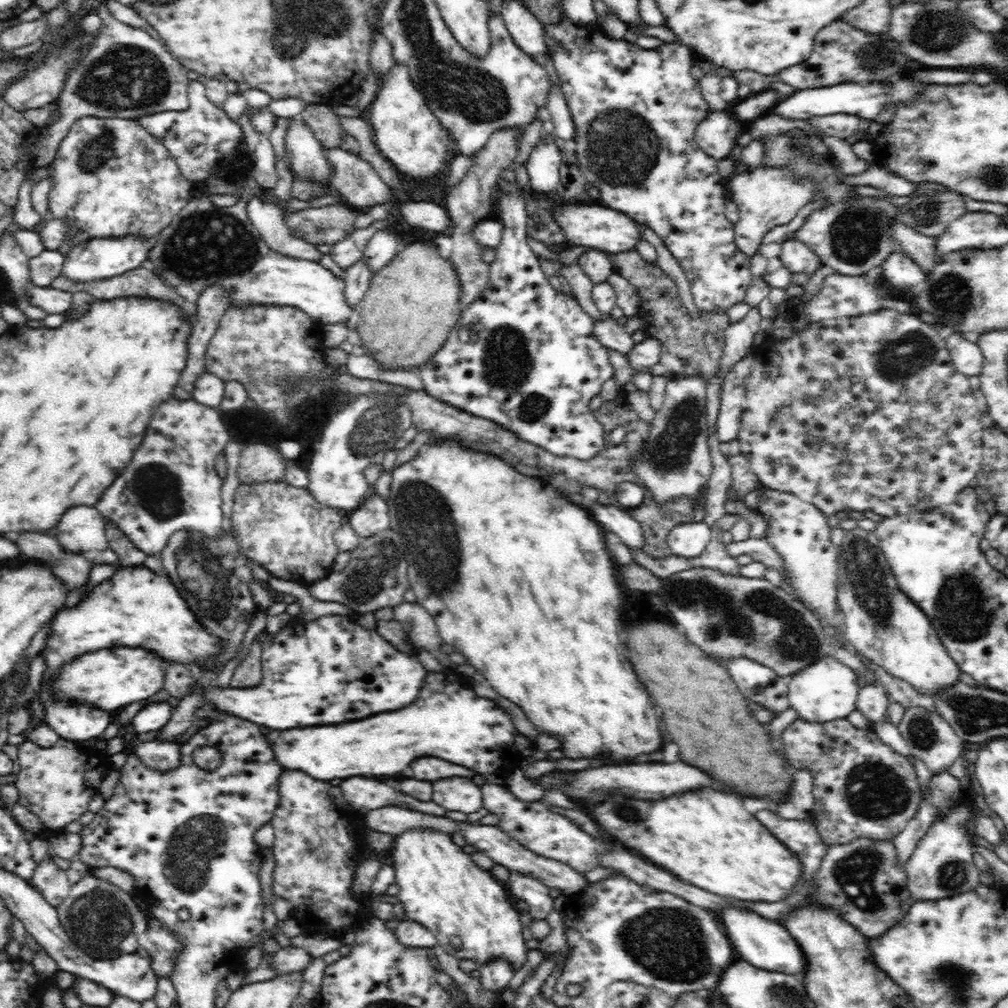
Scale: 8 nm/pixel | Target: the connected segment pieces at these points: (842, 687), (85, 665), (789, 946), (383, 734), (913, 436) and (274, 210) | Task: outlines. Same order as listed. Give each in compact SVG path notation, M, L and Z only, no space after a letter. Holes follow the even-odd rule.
M828 655L819 658L788 679L787 700L795 709L797 717L821 723L847 718L852 714L857 708L857 697L860 690L856 672Z
M112 647L82 654L77 659L65 664L53 684L53 694L59 698L94 704L105 712L123 709L128 704L146 701L158 691L164 690L165 668L167 663L158 653L142 647Z
M724 908L722 910L722 920L724 928L732 946L740 952L740 956L754 965L756 968L766 968L774 972L786 972L786 974L802 974L804 972L804 956L796 944L796 940L780 926L778 922L766 920L760 914L748 909Z
M451 671L428 672L418 699L396 712L382 712L364 720L342 722L342 724L294 728L286 732L272 730L268 738L274 757L283 769L306 772L314 779L328 782L334 778L345 779L351 776L392 778L422 756L436 756L452 764L462 764L480 774L506 774L510 766L519 759L516 747L516 737L519 736L519 732L510 719L510 714L494 700L477 696L472 687L461 686L454 674Z
M878 310L856 318L829 319L828 322L821 320L816 324L810 323L806 330L794 333L791 338L785 340L771 338L753 349L755 360L752 364L752 376L746 380L746 400L736 439L740 445L740 454L748 459L752 470L758 475L756 488L765 488L765 494L768 494L768 490L791 492L792 495L800 497L802 502L818 504L817 508L828 514L832 512L838 514L838 510L850 508L850 510L872 510L876 514L890 517L894 514L910 514L918 510L945 507L946 500L953 501L954 496L962 492L962 488L970 488L970 484L974 484L974 476L979 471L978 464L982 464L982 428L986 428L986 416L982 415L983 394L978 389L978 375L974 376L974 380L970 380L970 376L958 376L944 338L940 338L934 324L926 320L922 322L922 320L924 319L920 318L915 311L914 314L900 314L896 310ZM938 492L946 492L946 496L938 498Z
M252 198L248 202L248 219L264 237L266 244L279 254L319 263L323 256L312 243L289 232L285 212L273 203Z

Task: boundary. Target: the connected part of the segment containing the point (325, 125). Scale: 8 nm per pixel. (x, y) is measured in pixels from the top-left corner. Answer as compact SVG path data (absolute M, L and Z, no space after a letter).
M324 103L309 104L298 118L314 131L314 135L325 149L340 147L342 138L346 136L339 117L332 111L331 106Z

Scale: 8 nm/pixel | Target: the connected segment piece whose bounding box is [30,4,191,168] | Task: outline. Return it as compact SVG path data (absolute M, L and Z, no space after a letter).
M100 4L91 12L101 18L101 27L86 54L68 71L62 92L57 98L60 117L40 128L36 142L30 146L33 164L37 168L53 162L62 139L83 116L138 119L189 107L189 70L168 52L162 40L156 40L148 32L120 22L105 4Z

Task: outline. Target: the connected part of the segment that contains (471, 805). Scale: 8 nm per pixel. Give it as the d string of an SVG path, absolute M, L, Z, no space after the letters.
M468 777L444 778L434 782L432 786L434 786L432 800L446 811L458 811L468 815L483 808L483 794Z

